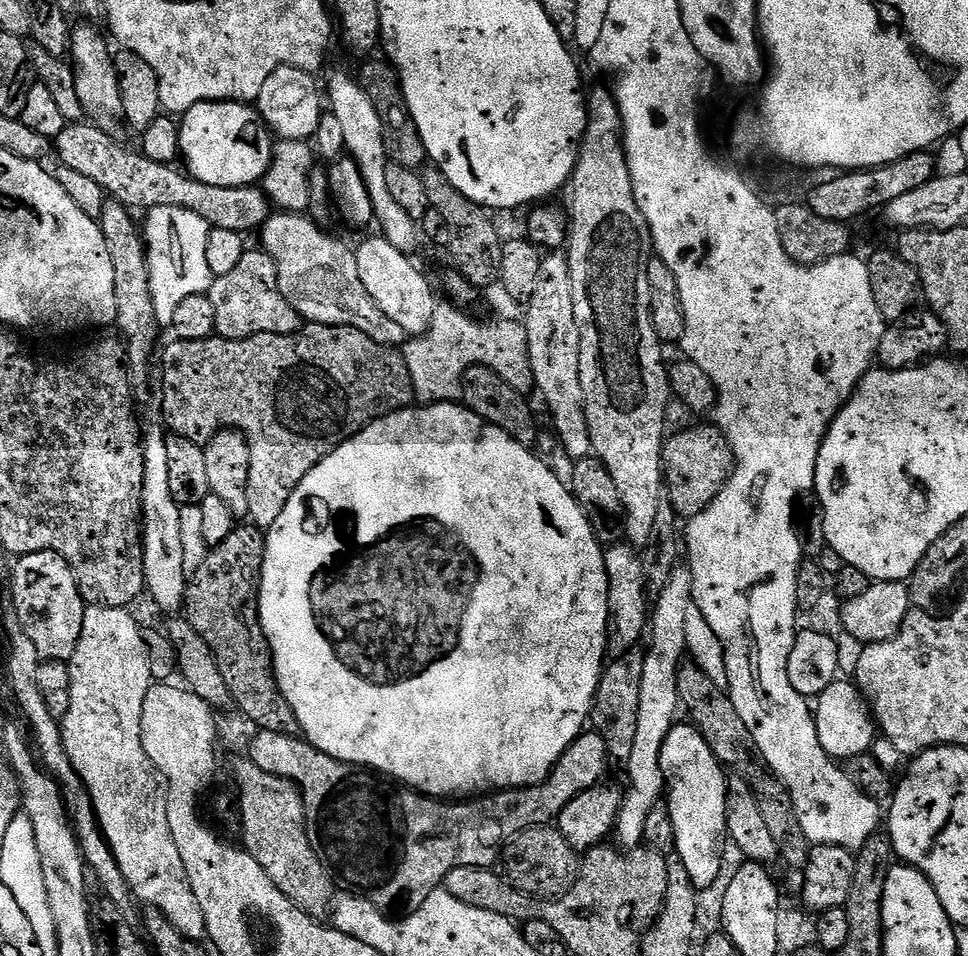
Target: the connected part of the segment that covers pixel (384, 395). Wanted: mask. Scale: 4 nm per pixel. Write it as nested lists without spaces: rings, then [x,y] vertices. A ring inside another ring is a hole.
[[[308,324],[294,334],[285,336],[258,334],[245,340],[221,340],[219,338],[176,340],[164,352],[164,416],[168,419],[167,427],[175,435],[190,438],[190,442],[201,446],[207,444],[210,438],[214,438],[214,434],[218,434],[226,428],[235,428],[237,432],[244,433],[244,438],[250,448],[250,482],[246,486],[247,519],[261,530],[270,529],[274,526],[274,522],[278,522],[278,514],[282,514],[282,510],[286,510],[286,502],[290,502],[290,494],[294,494],[294,490],[300,485],[302,478],[306,478],[306,474],[310,470],[314,470],[314,466],[318,462],[322,462],[322,458],[326,458],[335,448],[345,444],[351,436],[357,436],[366,425],[373,424],[375,420],[381,420],[383,416],[413,407],[415,394],[403,351],[374,342],[374,338],[362,334],[362,330],[354,330],[346,326]]]

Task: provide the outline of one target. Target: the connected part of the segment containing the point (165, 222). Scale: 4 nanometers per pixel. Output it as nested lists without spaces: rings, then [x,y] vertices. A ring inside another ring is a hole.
[[[158,206],[147,209],[148,221],[142,224],[142,237],[148,251],[150,294],[154,298],[156,323],[161,329],[171,329],[174,314],[186,298],[203,296],[214,279],[206,262],[206,238],[209,226],[190,210],[178,206]]]

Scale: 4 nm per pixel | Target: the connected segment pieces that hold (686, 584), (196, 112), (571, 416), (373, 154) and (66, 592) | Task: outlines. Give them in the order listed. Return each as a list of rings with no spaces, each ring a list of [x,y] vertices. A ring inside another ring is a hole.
[[[680,562],[673,568],[670,582],[666,582],[650,608],[650,639],[644,652],[642,690],[638,697],[638,730],[634,733],[634,746],[630,753],[630,762],[626,765],[628,792],[626,788],[614,829],[614,840],[617,840],[615,843],[624,850],[639,848],[644,844],[646,818],[650,810],[661,803],[666,792],[660,765],[662,742],[666,742],[666,734],[670,734],[673,724],[677,723],[676,711],[679,713],[682,708],[678,694],[678,670],[686,656],[686,614],[693,611],[693,608],[692,575],[687,563]]]
[[[206,100],[183,113],[180,125],[180,156],[189,176],[210,186],[256,186],[268,173],[274,137],[267,124],[248,102]]]
[[[548,254],[541,259],[538,286],[534,286],[534,294],[526,301],[526,308],[528,320],[523,321],[523,326],[528,331],[528,357],[535,391],[540,391],[548,403],[556,436],[569,461],[589,459],[592,443],[580,381],[580,331],[574,318],[574,294],[567,255]]]
[[[336,72],[326,84],[326,100],[332,103],[331,115],[338,118],[346,137],[346,152],[361,171],[365,179],[366,188],[370,194],[370,202],[373,203],[375,223],[380,224],[379,231],[384,239],[390,242],[390,246],[398,246],[398,250],[415,254],[422,245],[422,228],[417,220],[410,218],[398,202],[394,202],[390,189],[386,187],[386,166],[389,158],[386,154],[386,142],[382,138],[382,118],[378,118],[378,110],[374,110],[374,102],[366,94],[366,90],[360,84],[355,75],[347,76],[344,72]]]
[[[35,552],[19,557],[15,564],[12,572],[14,614],[22,622],[26,634],[30,634],[41,661],[71,660],[82,634],[86,605],[66,558],[53,552]]]

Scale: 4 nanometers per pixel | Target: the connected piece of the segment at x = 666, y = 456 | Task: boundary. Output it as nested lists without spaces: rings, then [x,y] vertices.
[[[684,428],[667,437],[660,455],[664,470],[663,487],[666,489],[667,503],[672,505],[677,517],[691,518],[702,514],[722,490],[728,477],[732,475],[734,461],[732,451],[719,428]]]

